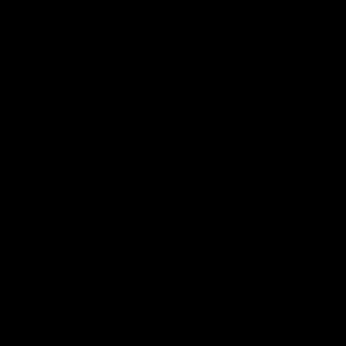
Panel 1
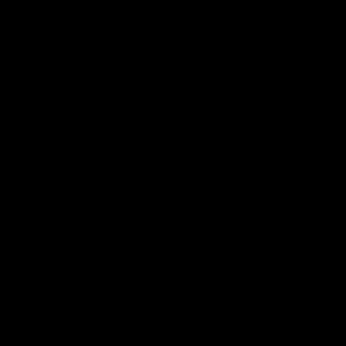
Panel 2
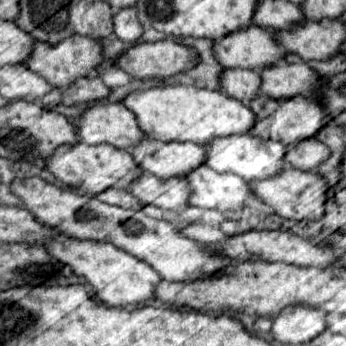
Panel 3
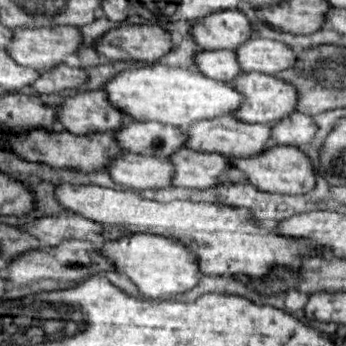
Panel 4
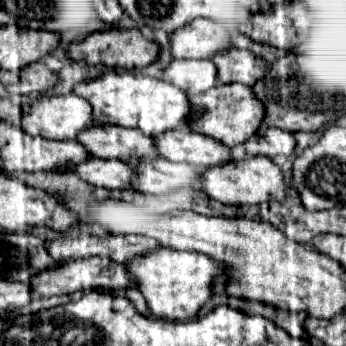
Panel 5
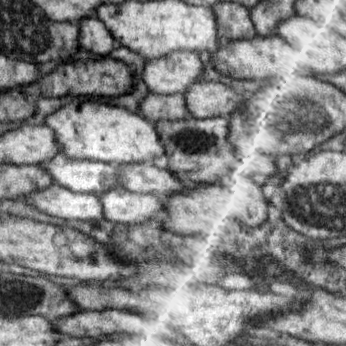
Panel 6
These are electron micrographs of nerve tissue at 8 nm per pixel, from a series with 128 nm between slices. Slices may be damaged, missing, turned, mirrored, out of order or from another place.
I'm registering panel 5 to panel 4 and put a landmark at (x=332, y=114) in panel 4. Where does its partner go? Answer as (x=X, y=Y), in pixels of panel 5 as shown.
(x=329, y=133)

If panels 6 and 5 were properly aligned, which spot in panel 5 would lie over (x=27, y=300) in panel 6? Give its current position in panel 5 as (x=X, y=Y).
(x=32, y=266)

